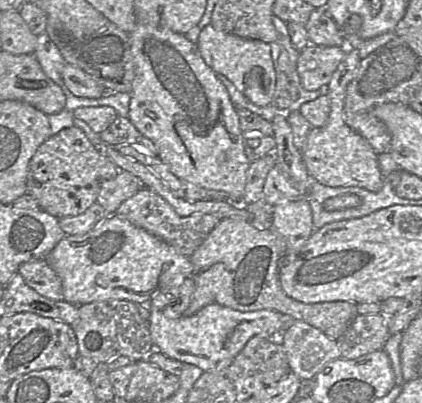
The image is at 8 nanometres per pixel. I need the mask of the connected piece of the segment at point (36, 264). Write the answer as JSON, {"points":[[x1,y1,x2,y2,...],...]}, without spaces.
{"points":[[32,259,24,262,17,273,41,296,55,301,64,300,61,280,46,259]]}

